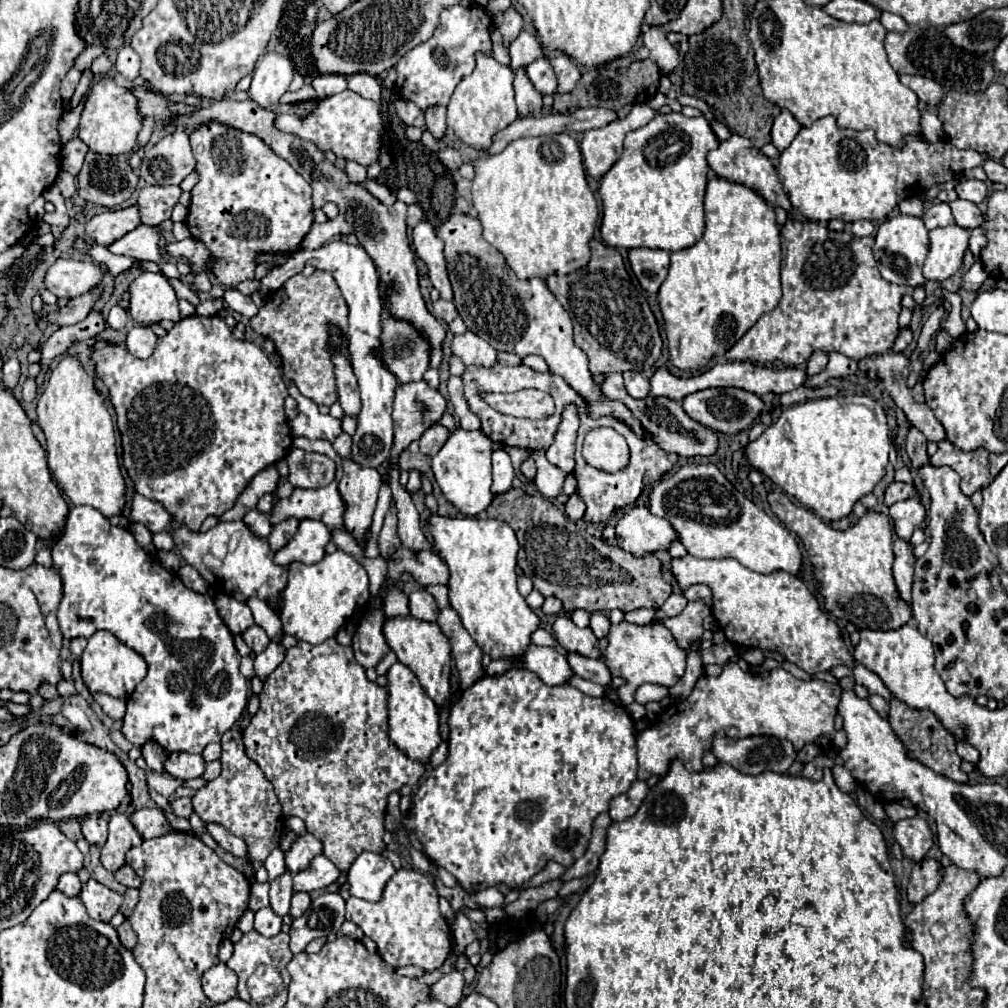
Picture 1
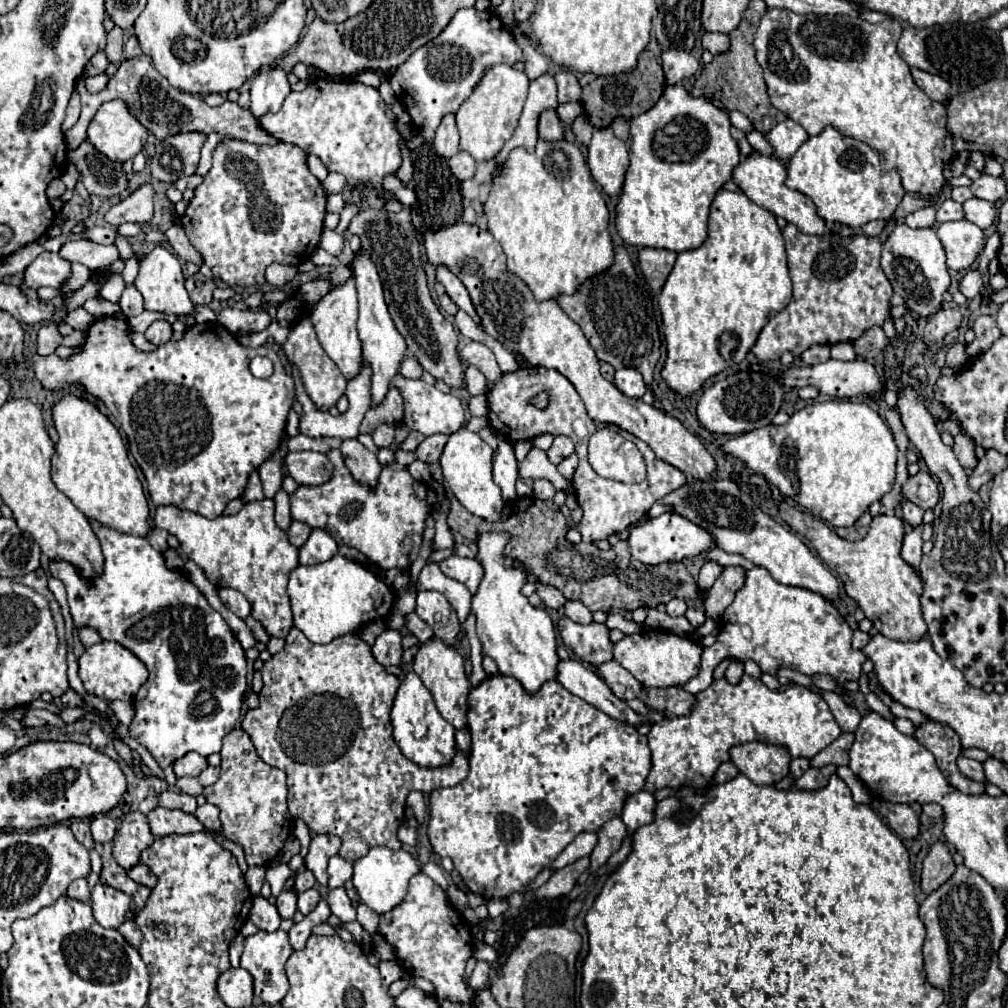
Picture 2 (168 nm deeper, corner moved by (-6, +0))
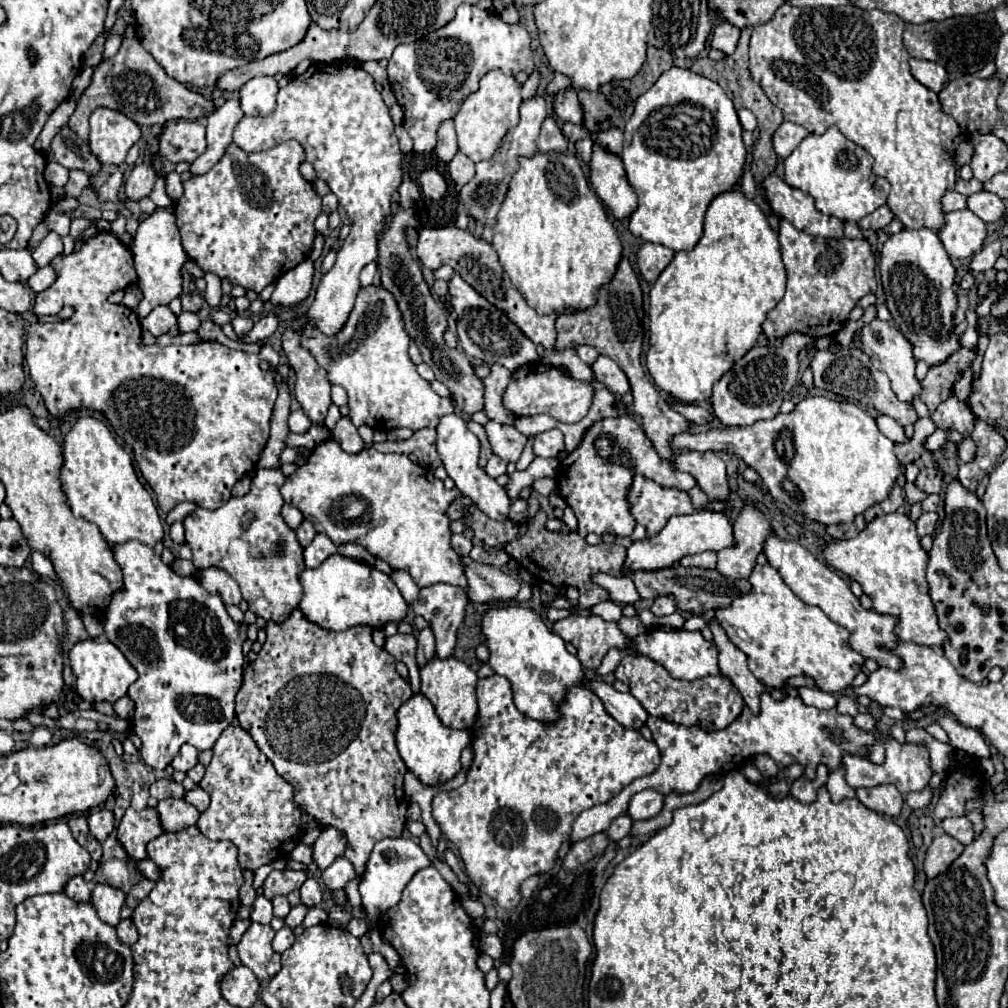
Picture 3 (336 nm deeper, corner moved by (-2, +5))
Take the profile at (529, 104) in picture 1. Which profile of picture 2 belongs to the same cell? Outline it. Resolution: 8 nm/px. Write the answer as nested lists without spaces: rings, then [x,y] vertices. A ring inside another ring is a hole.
[[[544,109],[538,117],[538,135],[544,141],[562,139],[562,125],[558,119],[556,109]]]

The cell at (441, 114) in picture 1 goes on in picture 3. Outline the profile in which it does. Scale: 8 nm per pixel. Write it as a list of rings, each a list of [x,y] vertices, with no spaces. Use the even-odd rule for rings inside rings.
[[[444,120],[444,124],[438,130],[438,144],[436,144],[436,154],[442,162],[450,162],[458,152],[456,144],[456,132],[452,120]]]

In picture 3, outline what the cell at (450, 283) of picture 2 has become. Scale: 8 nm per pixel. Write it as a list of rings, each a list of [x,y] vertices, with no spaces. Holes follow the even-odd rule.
[[[458,274],[448,284],[450,284],[450,296],[452,296],[452,300],[450,300],[452,310],[458,314],[458,342],[460,342],[460,348],[468,356],[478,358],[484,364],[500,364],[500,366],[508,368],[510,372],[518,370],[524,364],[538,360],[534,342],[522,334],[522,330],[506,316],[504,310],[496,308],[486,298],[482,298]]]

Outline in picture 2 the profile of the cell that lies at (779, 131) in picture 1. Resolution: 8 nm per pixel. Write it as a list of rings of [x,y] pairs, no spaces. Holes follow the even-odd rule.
[[[784,119],[768,133],[768,141],[774,147],[778,159],[790,159],[806,139],[808,133],[792,119]]]

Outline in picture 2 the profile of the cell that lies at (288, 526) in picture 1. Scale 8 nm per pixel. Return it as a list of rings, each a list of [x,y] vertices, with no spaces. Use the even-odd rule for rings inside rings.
[[[292,521],[290,529],[286,531],[288,533],[288,541],[294,545],[294,547],[302,547],[302,543],[308,539],[312,527],[306,525],[306,523],[300,523],[300,521]]]

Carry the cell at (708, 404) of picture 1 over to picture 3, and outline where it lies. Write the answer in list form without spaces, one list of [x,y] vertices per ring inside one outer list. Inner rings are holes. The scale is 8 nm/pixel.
[[[792,332],[780,344],[754,346],[742,356],[714,386],[712,410],[724,426],[750,426],[758,420],[770,420],[780,412],[784,396],[796,384],[798,352],[812,342],[812,336]]]

